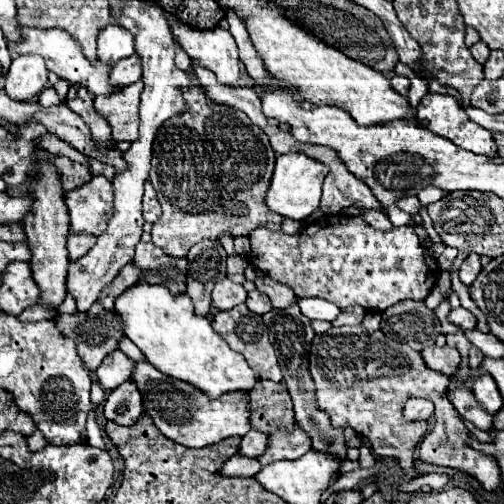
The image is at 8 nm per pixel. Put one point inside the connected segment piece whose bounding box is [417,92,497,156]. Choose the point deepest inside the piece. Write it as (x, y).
(441, 114)

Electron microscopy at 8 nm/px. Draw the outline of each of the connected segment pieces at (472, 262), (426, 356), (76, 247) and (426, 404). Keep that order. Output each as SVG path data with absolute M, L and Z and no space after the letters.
M471 252L458 270L461 282L465 284L465 286L469 286L469 284L472 284L475 280L475 276L477 276L479 270L481 270L481 256L477 256L475 252Z
M429 346L421 352L423 356L423 362L435 370L435 372L441 372L441 374L453 374L453 370L457 368L457 362L461 360L461 356L457 354L455 348L449 348L449 346Z
M69 234L67 238L67 250L69 250L69 260L75 262L79 260L83 254L87 254L93 248L95 236L91 234Z
M409 398L409 402L403 408L403 416L407 422L429 420L433 416L433 402L423 398Z

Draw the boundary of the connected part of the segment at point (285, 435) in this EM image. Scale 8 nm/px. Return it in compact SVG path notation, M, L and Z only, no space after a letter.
M295 422L293 430L273 430L269 434L269 444L263 455L257 459L262 466L277 460L295 460L312 449L307 432Z

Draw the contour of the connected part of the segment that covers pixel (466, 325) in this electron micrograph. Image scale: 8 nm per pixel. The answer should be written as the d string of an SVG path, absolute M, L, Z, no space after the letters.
M463 306L453 308L453 310L449 312L447 320L449 320L451 324L455 324L457 328L461 328L461 330L473 330L473 328L475 328L475 322L477 322L475 316L473 316L469 310L465 310Z

